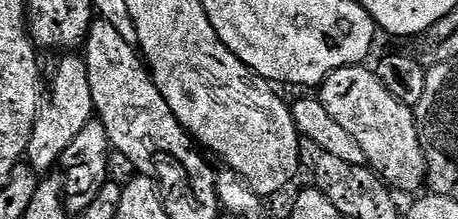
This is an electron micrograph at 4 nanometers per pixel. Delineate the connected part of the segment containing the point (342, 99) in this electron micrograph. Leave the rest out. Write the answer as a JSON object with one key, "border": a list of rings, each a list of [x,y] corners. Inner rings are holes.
{"border":[[[365,64],[349,65],[332,71],[332,75],[326,77],[320,86],[320,100],[324,111],[328,111],[328,115],[332,115],[332,119],[336,119],[336,123],[340,123],[340,127],[344,127],[344,131],[348,131],[348,135],[352,135],[352,139],[356,139],[356,143],[360,143],[366,156],[366,165],[373,169],[387,185],[395,190],[403,189],[406,193],[415,192],[414,194],[417,194],[419,192],[417,189],[421,185],[423,188],[427,184],[428,178],[426,156],[420,143],[415,110],[402,103],[396,95],[392,95],[392,91],[378,78],[378,74],[373,68],[366,68]]]}

